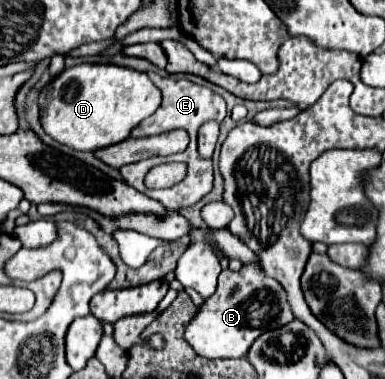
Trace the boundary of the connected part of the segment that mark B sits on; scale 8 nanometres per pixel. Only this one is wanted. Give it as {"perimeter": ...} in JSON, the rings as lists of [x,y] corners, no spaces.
{"perimeter":[[[245,265],[241,271],[221,271],[217,291],[197,309],[193,321],[185,329],[185,341],[193,351],[207,359],[245,357],[251,343],[265,331],[277,329],[293,321],[283,287],[267,277],[259,265]]]}

